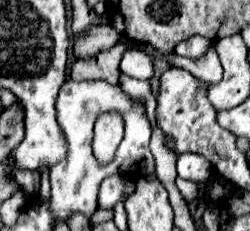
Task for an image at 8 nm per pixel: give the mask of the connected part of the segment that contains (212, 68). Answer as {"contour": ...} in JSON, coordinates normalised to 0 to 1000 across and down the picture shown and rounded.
{"contour":[[[576,195],[560,216],[624,260],[680,264],[696,286],[760,307],[776,333],[792,333],[800,351],[824,351],[840,368],[872,359],[888,342],[888,281],[880,281],[872,229],[856,221],[856,195],[832,221],[832,238],[816,238],[816,255],[784,255],[784,264],[708,238],[696,221],[644,229],[604,195]]]}

